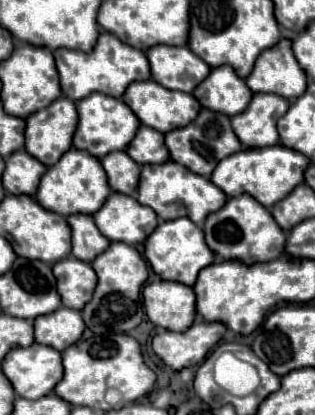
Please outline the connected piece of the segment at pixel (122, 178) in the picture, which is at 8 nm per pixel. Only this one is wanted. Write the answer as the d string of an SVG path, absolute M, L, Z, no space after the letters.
M111 151L101 159L101 165L107 173L109 187L117 193L135 197L137 179L139 179L139 165L129 159L125 151Z

